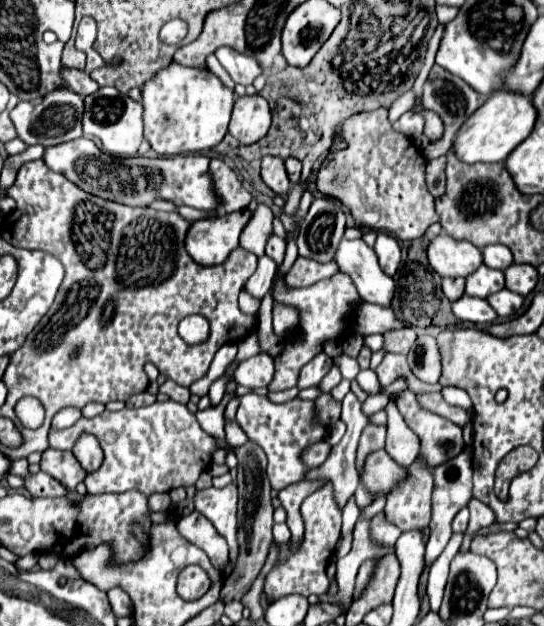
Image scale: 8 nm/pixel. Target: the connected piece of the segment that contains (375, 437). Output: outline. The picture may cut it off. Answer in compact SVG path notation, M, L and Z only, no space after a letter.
M367 424L363 434L361 434L361 442L359 442L359 450L356 455L356 468L358 473L363 470L363 464L365 463L365 454L371 450L377 450L377 448L383 448L385 446L385 426L373 426L373 424Z

